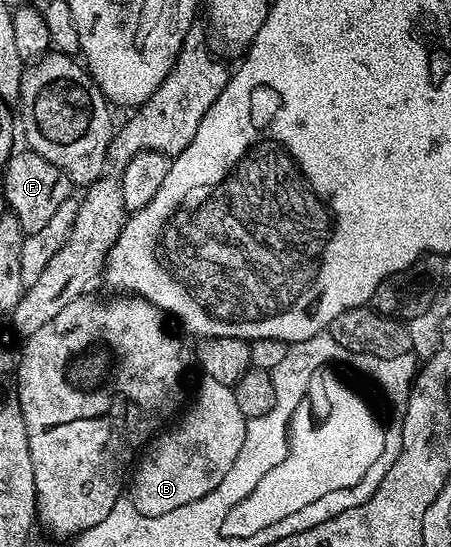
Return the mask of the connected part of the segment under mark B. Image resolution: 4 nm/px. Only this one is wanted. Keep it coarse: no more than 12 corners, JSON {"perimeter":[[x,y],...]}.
{"perimeter":[[205,377],[136,462],[148,517],[213,496],[247,443],[230,386]]}

